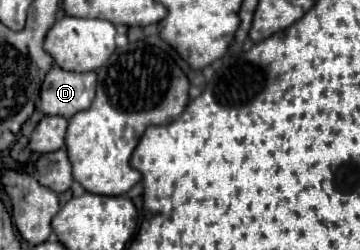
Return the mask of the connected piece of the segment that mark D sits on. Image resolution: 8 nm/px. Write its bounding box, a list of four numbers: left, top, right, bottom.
[40,67,96,119]

